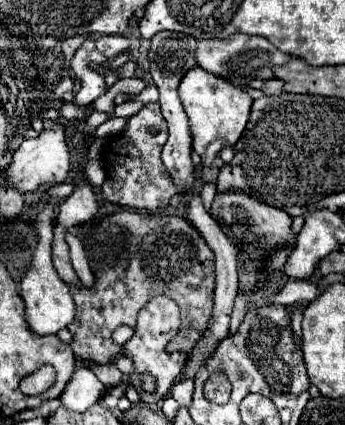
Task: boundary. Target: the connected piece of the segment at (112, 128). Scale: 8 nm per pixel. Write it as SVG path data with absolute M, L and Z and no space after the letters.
M109 118L107 122L103 122L103 124L99 124L99 126L95 128L93 136L97 136L97 138L115 136L115 134L119 134L125 126L127 126L127 118Z

